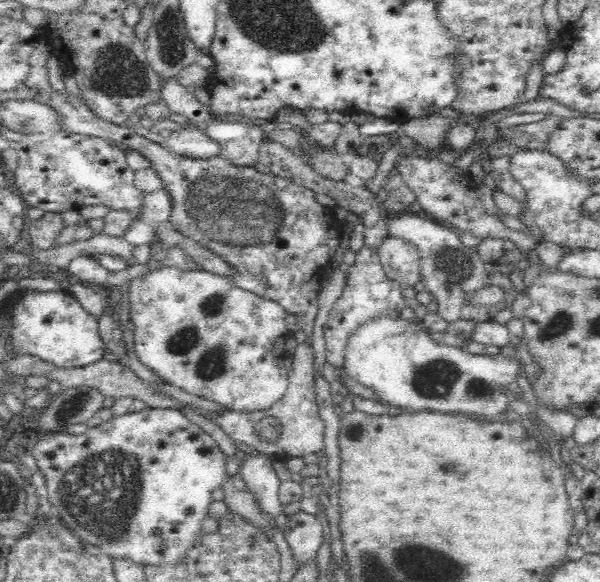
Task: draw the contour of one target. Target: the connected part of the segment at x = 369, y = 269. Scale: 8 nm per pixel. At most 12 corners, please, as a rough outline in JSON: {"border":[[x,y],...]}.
{"border":[[364,244],[324,325],[326,361],[344,364],[367,318],[400,314],[400,284]]}

